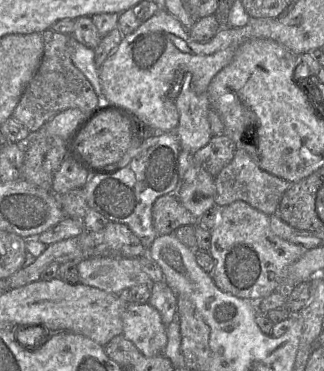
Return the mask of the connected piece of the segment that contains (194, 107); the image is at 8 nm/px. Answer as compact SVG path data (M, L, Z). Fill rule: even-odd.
M185 75L177 90L174 90L174 102L179 113L179 124L175 134L181 150L195 153L213 137L208 119L210 100L207 92L197 94L192 89L190 75Z

